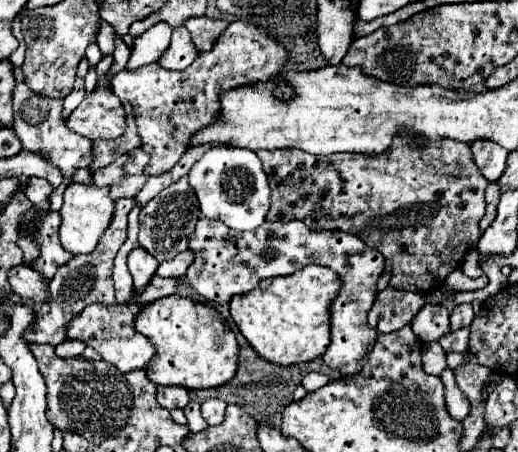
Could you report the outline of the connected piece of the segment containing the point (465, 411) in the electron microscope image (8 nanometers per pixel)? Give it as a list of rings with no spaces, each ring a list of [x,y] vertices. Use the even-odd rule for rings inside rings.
[[[446,368],[440,374],[440,380],[444,382],[444,400],[446,400],[446,410],[454,420],[464,420],[470,414],[470,402],[468,398],[460,392],[454,372],[450,368]]]

